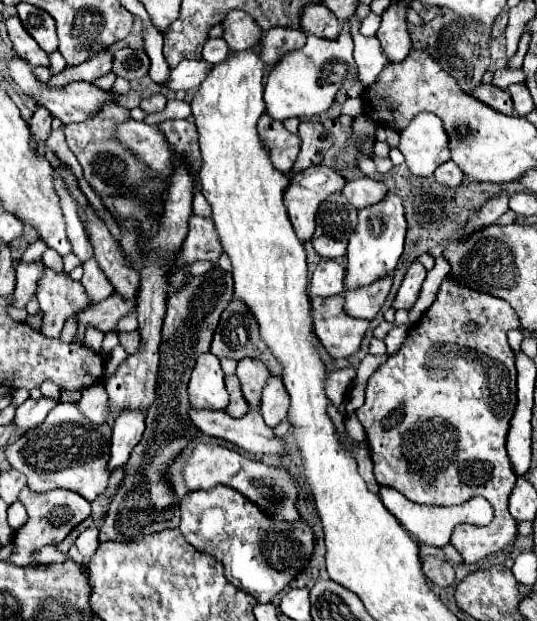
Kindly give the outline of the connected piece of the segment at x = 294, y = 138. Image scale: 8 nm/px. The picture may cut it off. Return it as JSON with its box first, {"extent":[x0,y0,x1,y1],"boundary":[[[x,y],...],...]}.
{"extent":[257,112,301,174],"boundary":[[[267,112],[259,118],[257,130],[259,130],[259,136],[265,140],[269,152],[271,152],[273,166],[277,170],[281,170],[283,174],[287,174],[291,170],[297,154],[299,154],[299,146],[301,146],[299,134],[291,134],[283,126],[283,122],[269,118]]]}

